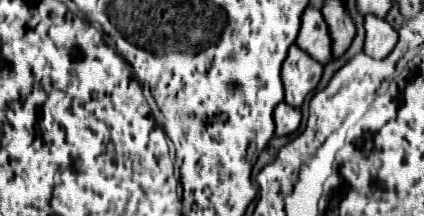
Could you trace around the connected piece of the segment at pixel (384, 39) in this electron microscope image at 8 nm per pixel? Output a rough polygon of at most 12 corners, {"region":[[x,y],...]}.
{"region":[[365,18],[363,52],[375,60],[395,48],[397,32],[381,18]]}

